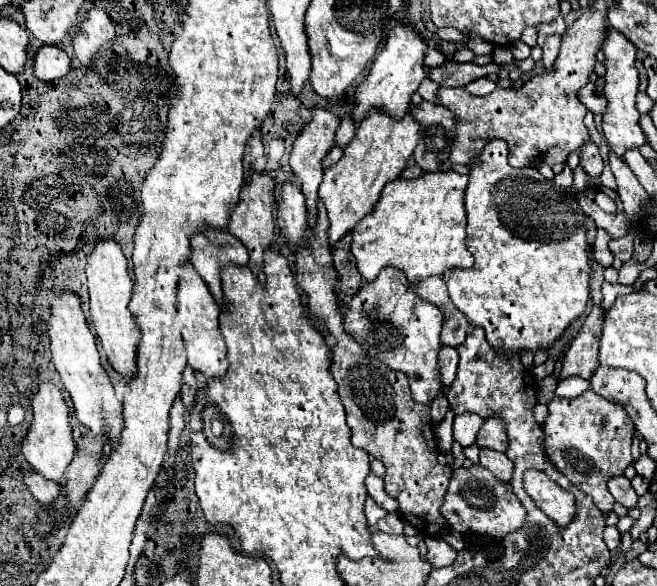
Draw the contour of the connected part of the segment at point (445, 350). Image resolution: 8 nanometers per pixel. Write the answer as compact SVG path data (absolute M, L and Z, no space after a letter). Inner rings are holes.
M443 346L439 350L439 376L441 376L441 384L443 388L449 388L455 372L457 372L457 362L459 362L459 354L455 348L451 346Z

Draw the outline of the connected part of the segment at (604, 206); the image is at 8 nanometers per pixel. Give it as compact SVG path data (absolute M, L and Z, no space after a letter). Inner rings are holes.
M599 192L599 194L595 194L595 204L601 208L601 210L605 210L605 212L609 212L609 214L615 214L615 202L607 196L607 194L603 194L603 192Z

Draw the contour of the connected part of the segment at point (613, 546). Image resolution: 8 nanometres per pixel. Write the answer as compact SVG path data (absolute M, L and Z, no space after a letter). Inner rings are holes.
M605 526L603 540L605 540L605 544L607 544L609 550L617 550L619 548L619 542L621 542L621 534L619 534L617 526Z

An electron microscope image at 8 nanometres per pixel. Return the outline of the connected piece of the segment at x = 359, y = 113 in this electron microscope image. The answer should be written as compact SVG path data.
M397 24L391 30L391 34L385 42L385 48L375 58L369 76L363 80L361 86L357 86L357 90L353 94L351 120L355 124L359 124L365 116L369 116L371 110L385 112L385 114L393 116L393 120L405 118L405 114L409 110L409 104L411 104L413 92L419 88L421 80L427 76L425 74L425 64L423 64L425 52L427 52L427 44L419 36L419 32L413 30L411 26Z

